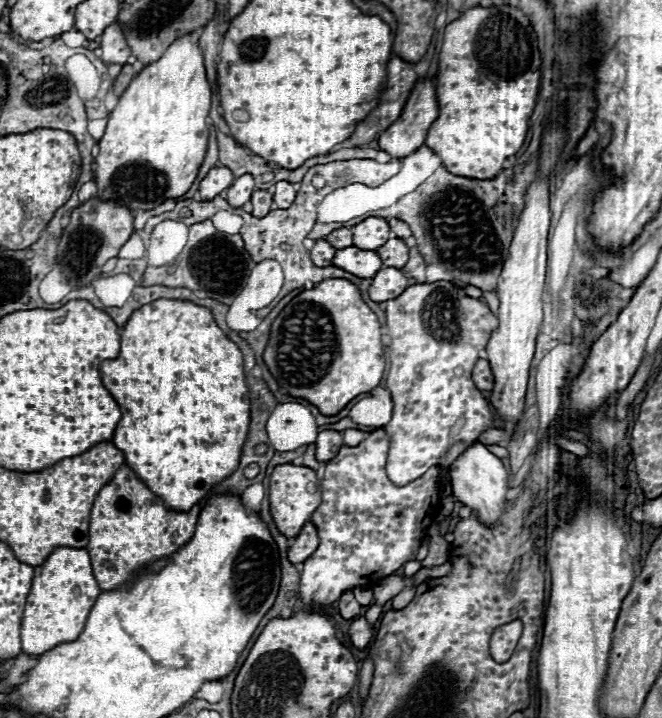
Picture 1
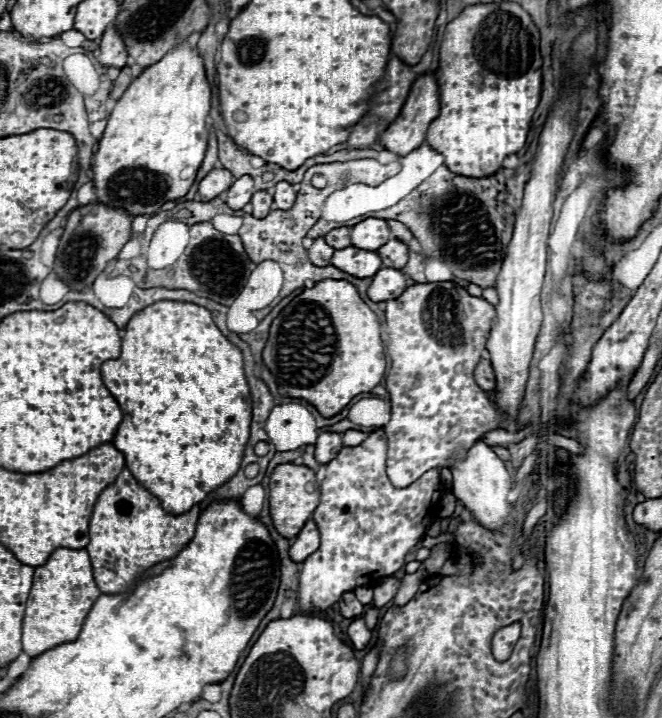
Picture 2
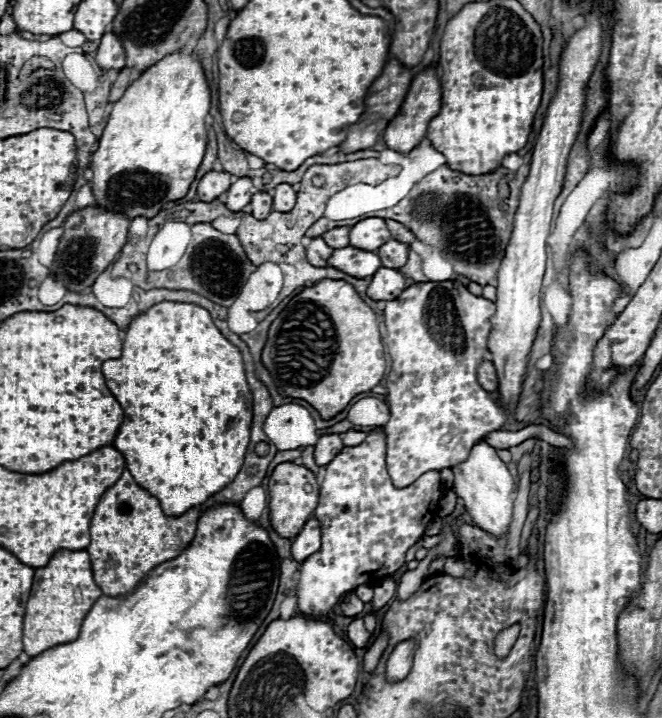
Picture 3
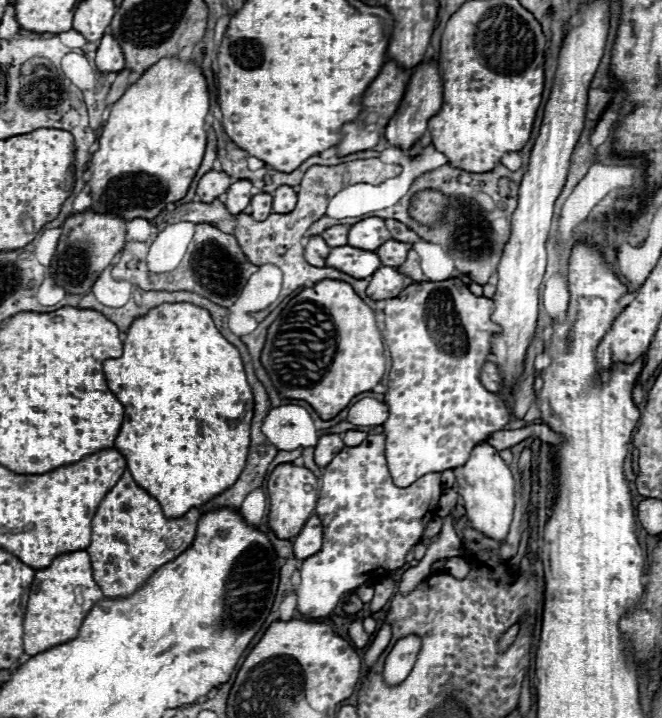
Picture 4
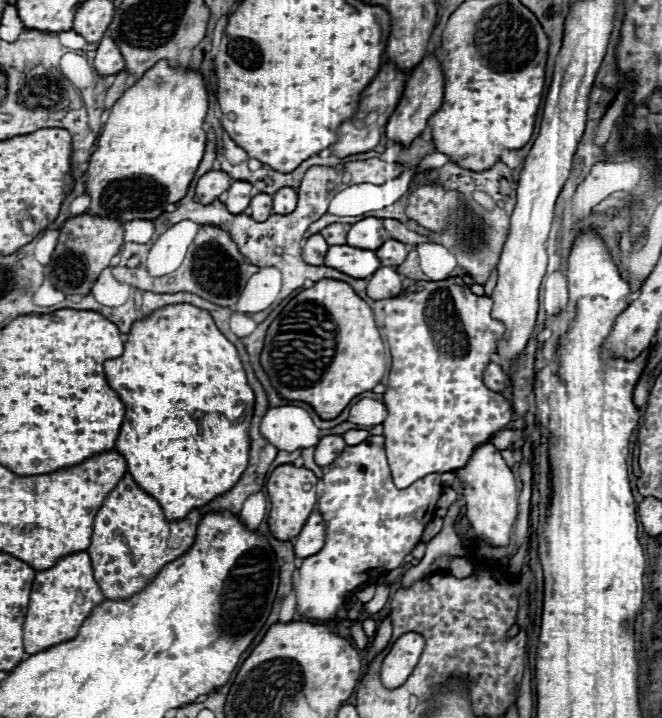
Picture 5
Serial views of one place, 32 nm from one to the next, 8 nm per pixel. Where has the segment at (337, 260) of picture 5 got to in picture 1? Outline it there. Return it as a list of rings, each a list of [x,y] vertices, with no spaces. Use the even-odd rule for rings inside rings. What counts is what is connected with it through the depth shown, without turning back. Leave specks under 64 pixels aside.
[[[356,246],[338,250],[332,264],[336,268],[342,268],[342,270],[358,276],[358,278],[372,278],[382,268],[382,260],[376,252],[360,250]]]

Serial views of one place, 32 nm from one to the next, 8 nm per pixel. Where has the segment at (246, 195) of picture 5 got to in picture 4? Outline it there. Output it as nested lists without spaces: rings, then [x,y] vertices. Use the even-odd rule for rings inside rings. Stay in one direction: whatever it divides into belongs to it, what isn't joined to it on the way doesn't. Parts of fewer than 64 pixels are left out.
[[[236,180],[226,192],[226,208],[232,214],[240,214],[250,204],[250,198],[252,198],[252,182]]]

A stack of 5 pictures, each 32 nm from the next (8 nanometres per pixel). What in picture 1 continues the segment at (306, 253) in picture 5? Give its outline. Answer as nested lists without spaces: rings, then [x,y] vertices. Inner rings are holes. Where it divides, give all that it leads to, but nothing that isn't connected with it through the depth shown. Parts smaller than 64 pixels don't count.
[[[316,240],[316,244],[310,250],[310,258],[316,266],[330,266],[334,254],[336,254],[336,248],[332,248],[326,240]]]

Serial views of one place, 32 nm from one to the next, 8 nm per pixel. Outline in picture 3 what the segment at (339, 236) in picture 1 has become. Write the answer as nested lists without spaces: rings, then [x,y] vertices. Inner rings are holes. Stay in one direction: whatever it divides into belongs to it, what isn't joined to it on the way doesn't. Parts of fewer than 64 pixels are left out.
[[[340,226],[324,232],[322,238],[330,248],[344,248],[344,244],[348,244],[348,232],[350,232],[350,226]]]

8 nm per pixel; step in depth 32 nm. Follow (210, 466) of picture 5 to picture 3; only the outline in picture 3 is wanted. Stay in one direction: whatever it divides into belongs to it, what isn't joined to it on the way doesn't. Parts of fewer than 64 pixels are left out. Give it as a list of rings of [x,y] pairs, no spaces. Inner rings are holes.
[[[160,302],[152,308],[148,308],[148,312],[136,316],[128,330],[126,330],[126,338],[124,338],[124,350],[122,356],[118,360],[106,360],[102,364],[102,374],[106,378],[106,386],[110,388],[110,392],[116,396],[116,400],[120,402],[120,406],[124,408],[124,422],[116,434],[114,440],[114,448],[118,452],[124,454],[126,458],[126,468],[132,472],[134,480],[148,490],[154,498],[160,500],[162,510],[166,516],[182,516],[186,510],[204,504],[212,494],[220,492],[222,488],[226,488],[242,470],[244,466],[244,456],[248,450],[248,442],[250,442],[250,422],[252,422],[252,392],[248,388],[246,382],[246,374],[244,374],[244,364],[242,364],[242,354],[236,346],[232,346],[222,334],[220,330],[214,326],[210,312],[206,308],[200,308],[196,304],[188,304],[188,302]]]

